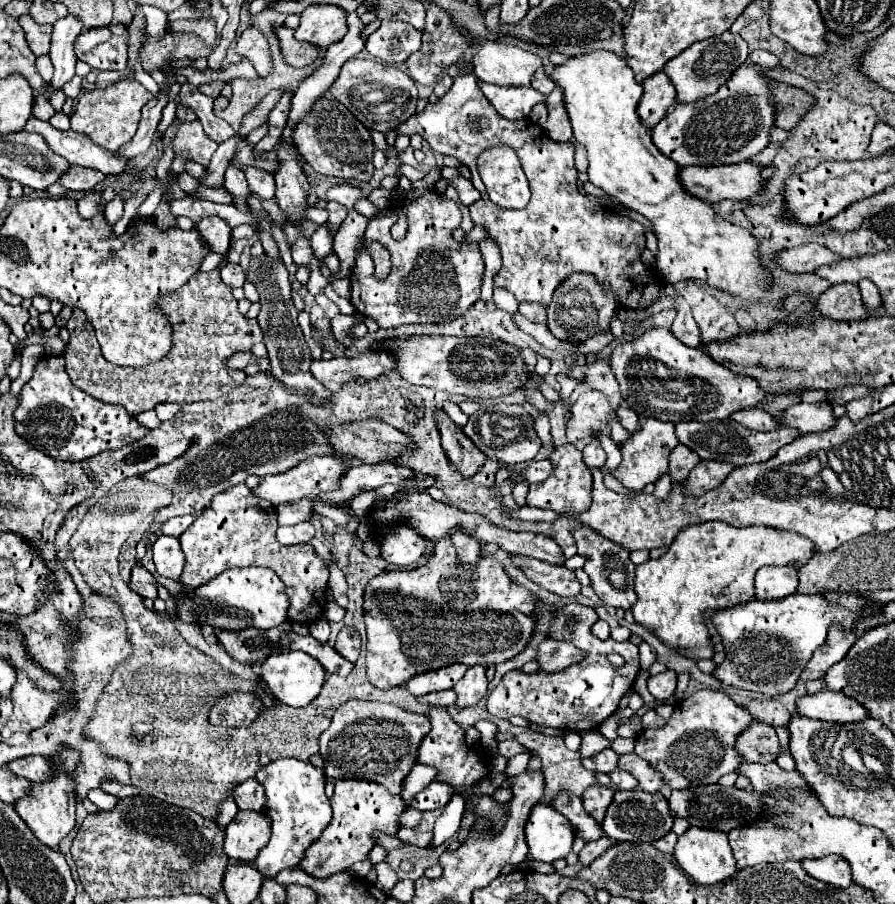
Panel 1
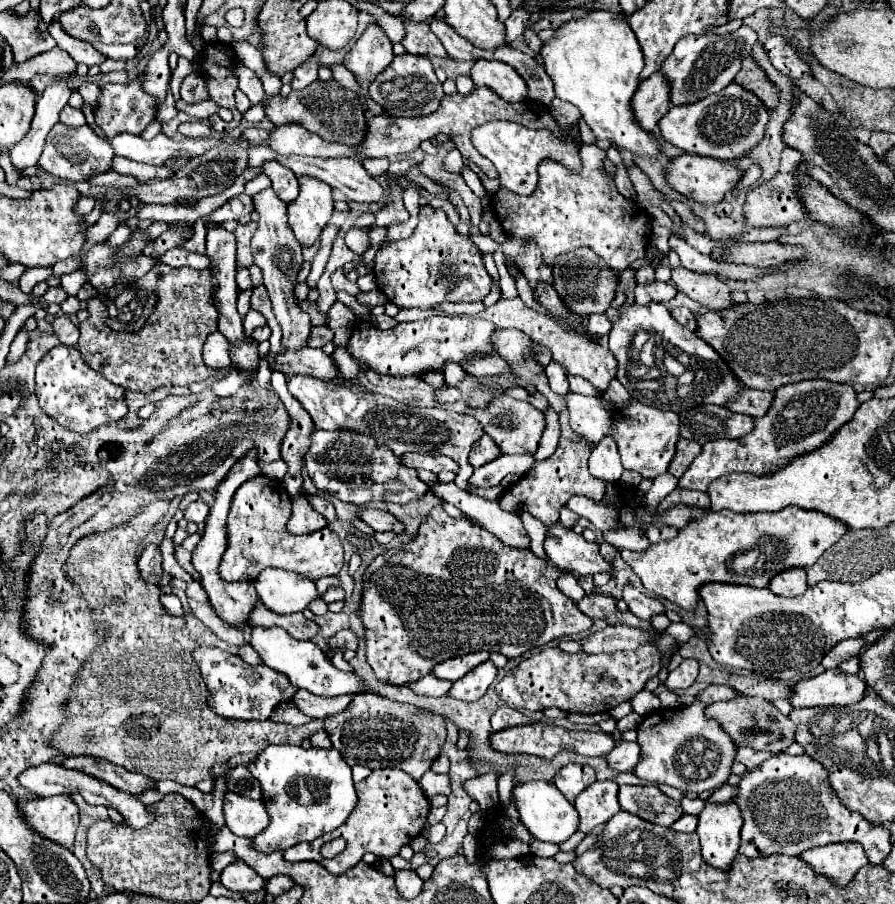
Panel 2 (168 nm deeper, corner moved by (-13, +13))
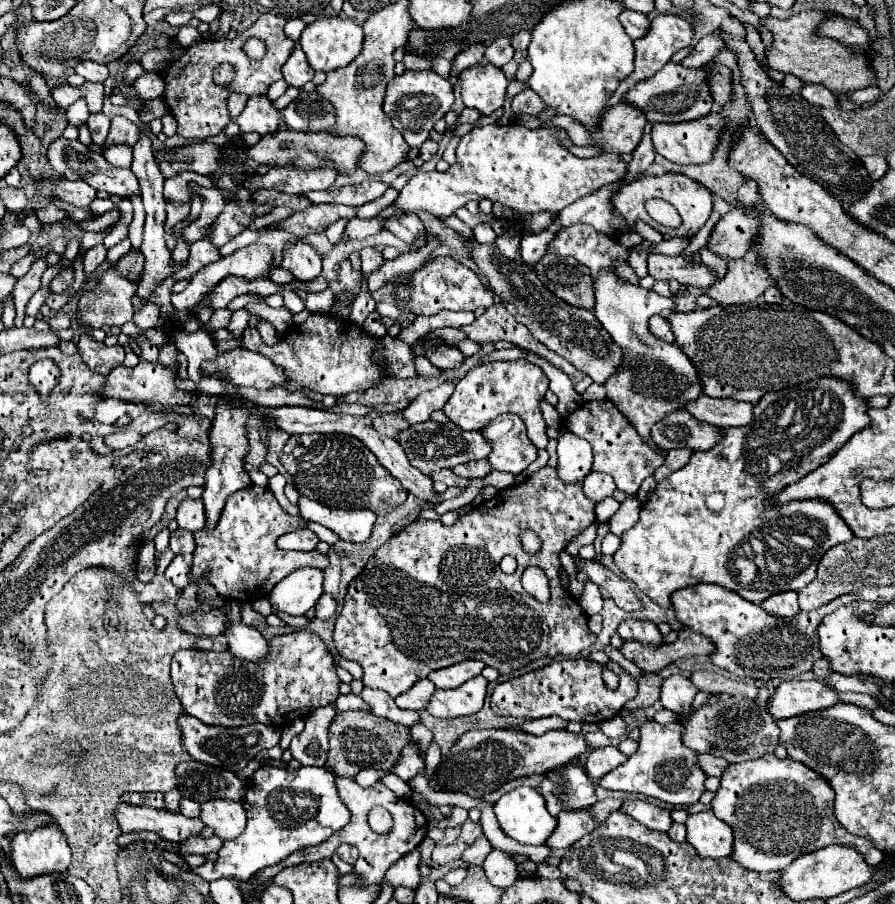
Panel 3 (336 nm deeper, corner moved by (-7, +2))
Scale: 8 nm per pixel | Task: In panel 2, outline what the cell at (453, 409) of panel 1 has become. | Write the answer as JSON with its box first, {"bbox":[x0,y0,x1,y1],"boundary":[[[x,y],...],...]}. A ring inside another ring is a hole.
{"bbox":[442,364,466,386],"boundary":[[[446,364],[446,370],[442,370],[442,374],[444,374],[444,382],[448,386],[456,386],[466,376],[466,372],[460,368],[460,364],[452,364],[452,366]]]}

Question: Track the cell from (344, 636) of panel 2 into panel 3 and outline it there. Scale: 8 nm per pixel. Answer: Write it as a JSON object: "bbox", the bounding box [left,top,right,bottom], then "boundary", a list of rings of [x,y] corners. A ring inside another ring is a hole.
{"bbox":[172,629,338,727],"boundary":[[[308,629],[280,635],[268,641],[270,659],[258,665],[236,661],[230,653],[214,651],[176,651],[172,659],[172,683],[184,711],[206,725],[242,727],[252,723],[282,725],[282,717],[294,721],[306,717],[316,707],[334,703],[338,683],[334,659],[326,643]]]}

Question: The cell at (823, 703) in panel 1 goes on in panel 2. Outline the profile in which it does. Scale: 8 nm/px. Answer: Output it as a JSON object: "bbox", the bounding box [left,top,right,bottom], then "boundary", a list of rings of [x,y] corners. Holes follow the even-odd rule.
{"bbox":[790,668,866,706],"boundary":[[[838,668],[826,670],[814,678],[804,678],[794,684],[790,704],[802,706],[846,706],[864,696],[866,682],[854,674],[844,674]]]}

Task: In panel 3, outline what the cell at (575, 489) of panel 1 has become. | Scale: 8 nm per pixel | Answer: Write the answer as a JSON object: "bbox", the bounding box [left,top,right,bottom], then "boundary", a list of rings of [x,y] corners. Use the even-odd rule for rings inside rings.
{"bbox":[334,467,596,697],"boundary":[[[542,467],[526,481],[506,487],[504,491],[498,491],[496,497],[480,503],[470,515],[464,517],[464,523],[456,521],[446,527],[440,521],[422,519],[408,525],[402,533],[394,535],[388,543],[376,549],[364,571],[350,583],[344,609],[334,627],[334,641],[340,655],[362,665],[366,687],[382,689],[390,697],[406,693],[416,681],[428,677],[432,671],[466,659],[478,659],[500,673],[512,673],[528,661],[544,655],[578,655],[594,643],[596,635],[588,629],[588,615],[558,581],[558,553],[574,535],[596,519],[594,505],[596,503],[584,495],[582,483],[568,485],[560,481],[556,467]],[[522,531],[534,531],[540,537],[542,547],[538,553],[524,551],[520,543]],[[504,555],[512,555],[518,561],[512,575],[506,575],[500,569],[500,560]],[[528,565],[544,569],[550,579],[548,603],[536,601],[522,589],[520,575]]]}

